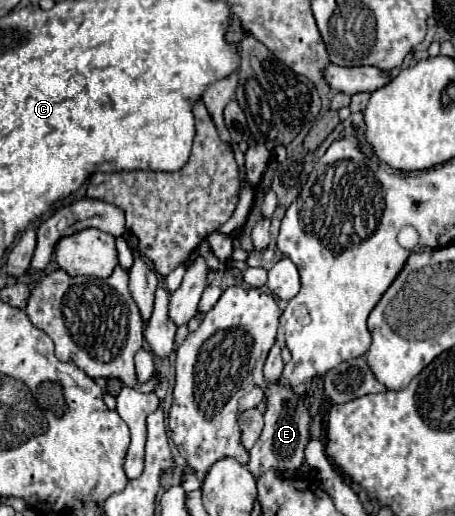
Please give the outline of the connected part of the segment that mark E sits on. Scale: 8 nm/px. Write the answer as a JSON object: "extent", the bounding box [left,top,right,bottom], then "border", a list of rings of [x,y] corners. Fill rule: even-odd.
{"extent":[247,382,311,478],"border":[[[277,382],[267,388],[267,412],[265,412],[265,428],[259,442],[251,448],[251,458],[247,462],[249,472],[259,478],[267,470],[297,470],[303,464],[303,452],[309,442],[309,426],[311,416],[307,412],[305,400],[297,398],[291,388],[283,388]]]}

